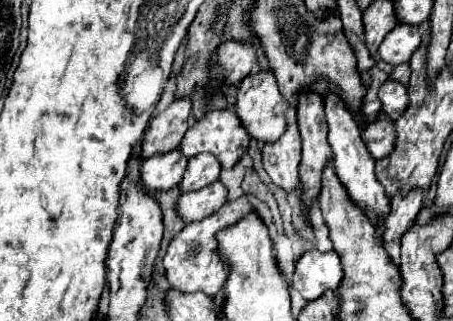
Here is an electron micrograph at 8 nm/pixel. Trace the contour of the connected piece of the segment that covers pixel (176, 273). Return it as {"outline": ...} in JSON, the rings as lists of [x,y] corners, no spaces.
{"outline":[[[246,197],[228,201],[224,207],[220,207],[216,213],[212,213],[210,217],[198,221],[198,223],[190,223],[186,225],[168,245],[166,255],[164,255],[164,269],[166,269],[166,279],[170,283],[172,289],[180,291],[180,293],[196,293],[202,291],[208,297],[214,297],[226,283],[226,265],[222,265],[220,257],[218,257],[218,249],[216,249],[216,231],[224,229],[226,225],[236,223],[238,219],[242,219],[246,213],[250,213],[254,207],[248,203]]]}

